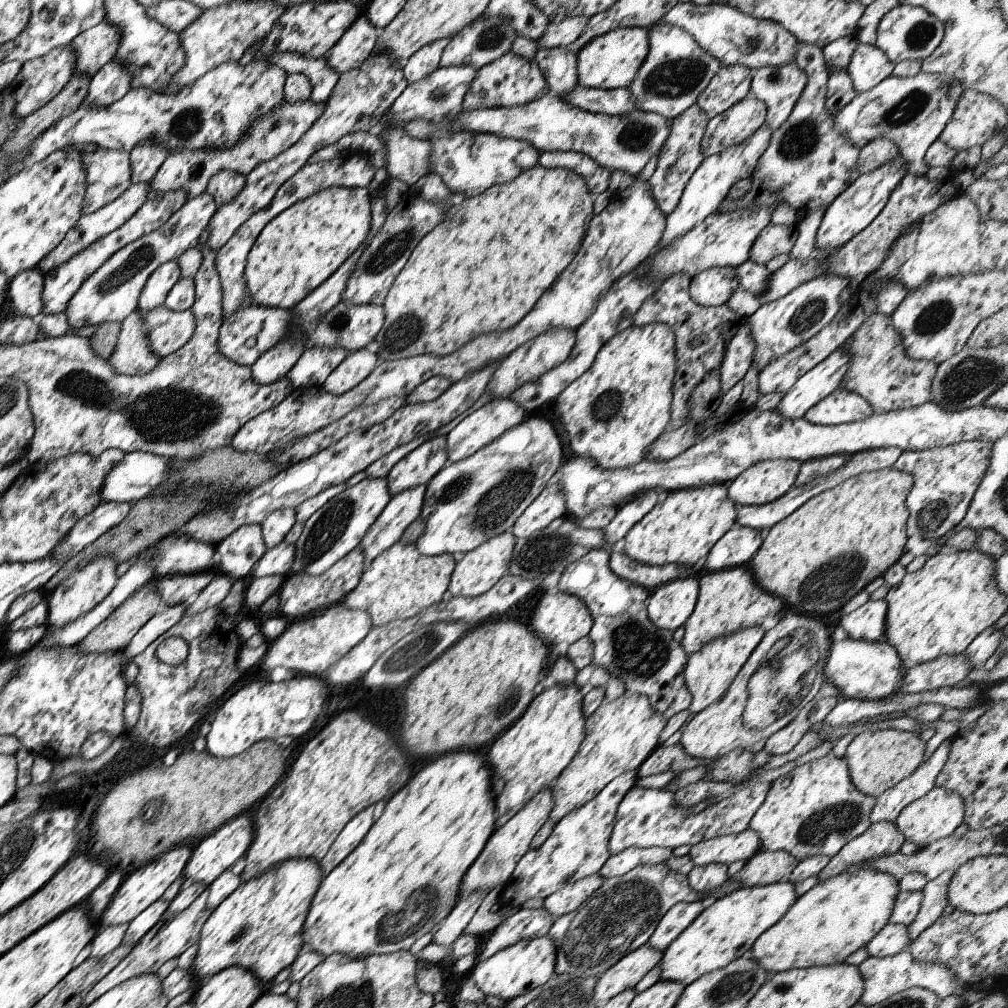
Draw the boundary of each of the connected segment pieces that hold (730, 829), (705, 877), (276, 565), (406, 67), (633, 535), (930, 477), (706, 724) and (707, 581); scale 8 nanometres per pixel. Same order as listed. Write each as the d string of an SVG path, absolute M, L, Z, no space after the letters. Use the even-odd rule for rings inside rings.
M768 782L748 786L736 794L706 807L695 816L686 816L688 809L673 805L674 793L664 789L632 787L621 800L616 811L609 853L617 855L630 847L666 847L674 850L682 844L694 846L700 841L722 835L738 834L749 828L750 821L766 798L771 784Z
M710 863L701 867L695 865L687 874L689 885L703 896L704 902L710 902L709 894L718 887L722 887L730 878L727 873L728 867L729 865L722 863Z
M282 541L262 555L262 558L253 566L251 578L272 575L286 577L291 573L294 557L295 544Z
M450 35L424 45L402 64L404 78L409 84L422 80L440 67L441 54L453 38L454 36Z
M714 483L664 492L656 506L632 526L620 549L632 560L650 566L676 563L699 568L714 544L737 522L738 505L730 500L727 487Z
M960 441L933 449L904 451L893 464L898 470L913 476L913 487L906 499L910 516L907 520L909 539L902 556L888 572L906 572L904 568L921 554L929 544L940 541L966 516L972 497L984 478L992 454L992 441Z
M793 610L790 612L794 614L786 614L764 633L724 696L696 714L686 726L680 742L688 755L708 762L734 749L752 748L756 742L769 739L786 726L804 703L814 700L826 680L824 660L827 661L828 646L833 640L820 622Z
M748 566L710 572L699 580L699 595L694 612L683 624L683 649L690 656L711 640L760 626L764 620L774 618L782 610L782 606L786 606L785 600L760 587Z

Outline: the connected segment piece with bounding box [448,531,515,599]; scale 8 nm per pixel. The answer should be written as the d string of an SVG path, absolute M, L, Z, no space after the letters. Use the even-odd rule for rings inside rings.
M506 531L498 536L493 536L474 550L468 551L464 558L455 564L454 572L451 574L448 590L452 597L473 599L488 592L509 570L515 547L514 538L512 531Z

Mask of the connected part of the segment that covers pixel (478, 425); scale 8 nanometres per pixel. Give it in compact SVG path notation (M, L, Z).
M495 398L472 412L469 416L466 416L446 435L448 464L472 456L477 450L480 450L483 446L490 444L501 434L504 434L509 428L518 426L524 420L524 411L519 404L516 404L515 400Z

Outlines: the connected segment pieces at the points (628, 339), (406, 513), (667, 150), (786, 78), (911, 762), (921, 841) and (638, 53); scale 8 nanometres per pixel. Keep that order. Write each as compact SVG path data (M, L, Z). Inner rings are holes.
M662 322L632 324L607 340L600 347L592 366L565 388L555 401L573 454L591 458L604 470L621 469L644 459L648 447L670 427L676 361L673 328Z
M421 485L392 496L392 500L361 540L360 548L366 557L366 567L381 552L400 541L406 527L421 515L426 489L426 486Z
M697 102L682 112L681 115L673 118L669 137L659 152L655 171L647 180L653 199L666 216L674 212L675 206L678 206L683 195L686 183L704 160L701 142L708 121L709 118L703 114L703 110Z
M795 62L754 71L751 80L752 96L766 103L765 124L772 132L790 116L805 89L806 81L806 73Z
M866 731L857 734L850 742L844 759L847 760L854 786L868 796L879 797L885 790L909 777L921 765L925 748L926 741L916 731Z
M934 785L934 788L931 788L930 792L927 792L922 798L904 807L895 823L906 839L923 849L930 843L949 837L962 824L964 813L964 801L957 792Z
M618 27L589 40L577 53L578 83L588 88L628 88L649 51L649 32L640 27Z

